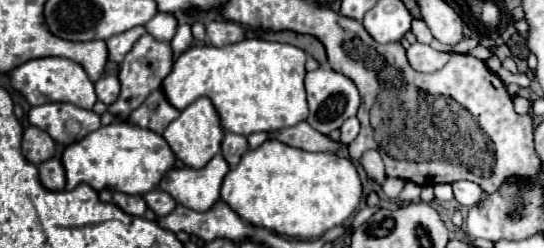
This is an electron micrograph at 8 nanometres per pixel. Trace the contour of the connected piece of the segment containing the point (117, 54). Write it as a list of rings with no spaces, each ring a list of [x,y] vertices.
[[[135,26],[127,32],[121,32],[121,34],[115,34],[113,38],[107,40],[107,48],[109,48],[109,60],[111,62],[123,62],[125,54],[133,48],[133,44],[145,34],[145,28],[143,26]]]

